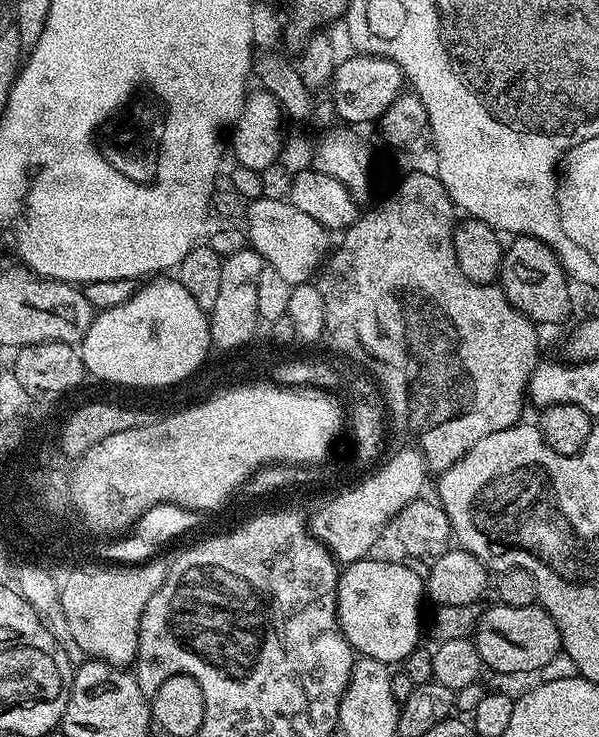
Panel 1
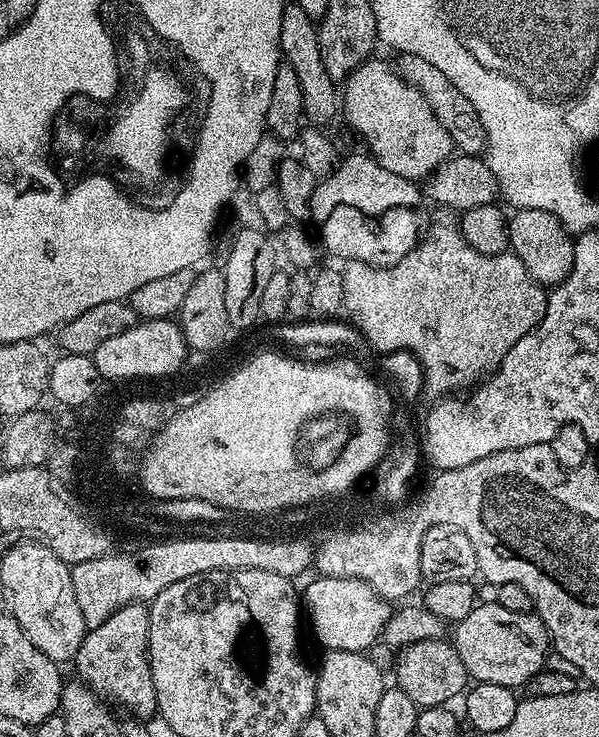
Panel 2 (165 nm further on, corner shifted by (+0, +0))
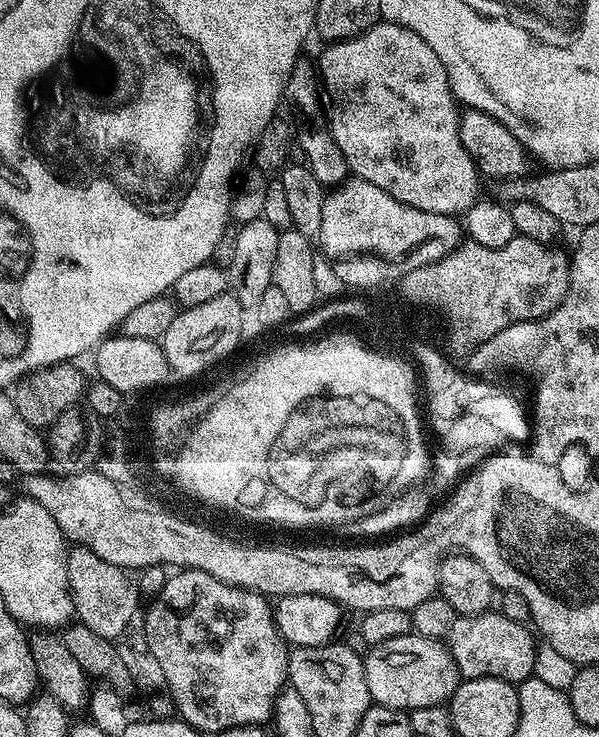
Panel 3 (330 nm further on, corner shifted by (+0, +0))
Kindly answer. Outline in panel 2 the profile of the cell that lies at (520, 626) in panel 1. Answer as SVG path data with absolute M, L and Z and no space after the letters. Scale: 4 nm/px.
M495 602L477 603L466 614L466 618L455 621L456 633L450 636L450 642L462 658L469 677L478 684L497 684L513 690L520 690L527 680L532 680L546 668L550 655L548 631L539 616L532 612L514 614Z

